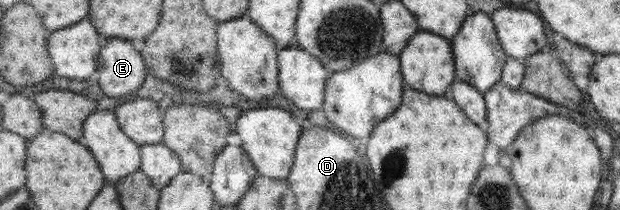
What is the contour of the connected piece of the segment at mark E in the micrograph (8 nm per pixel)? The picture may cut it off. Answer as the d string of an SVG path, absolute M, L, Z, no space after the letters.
M109 39L105 49L101 49L100 57L98 84L109 97L136 93L145 84L145 59L130 40Z

